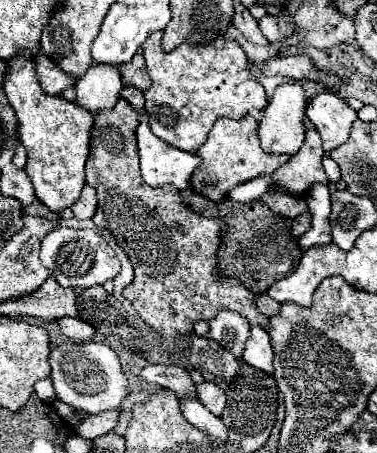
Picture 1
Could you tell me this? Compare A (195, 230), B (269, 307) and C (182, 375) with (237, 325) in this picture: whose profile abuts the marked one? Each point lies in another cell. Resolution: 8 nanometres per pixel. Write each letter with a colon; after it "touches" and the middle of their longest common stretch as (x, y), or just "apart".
A: touches (232, 311)
B: apart
C: apart

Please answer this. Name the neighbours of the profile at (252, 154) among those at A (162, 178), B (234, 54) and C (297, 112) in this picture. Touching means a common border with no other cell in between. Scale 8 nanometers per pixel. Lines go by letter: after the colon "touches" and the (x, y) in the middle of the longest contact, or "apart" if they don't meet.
A: touches (195, 169)
B: touches (214, 124)
C: touches (262, 147)

